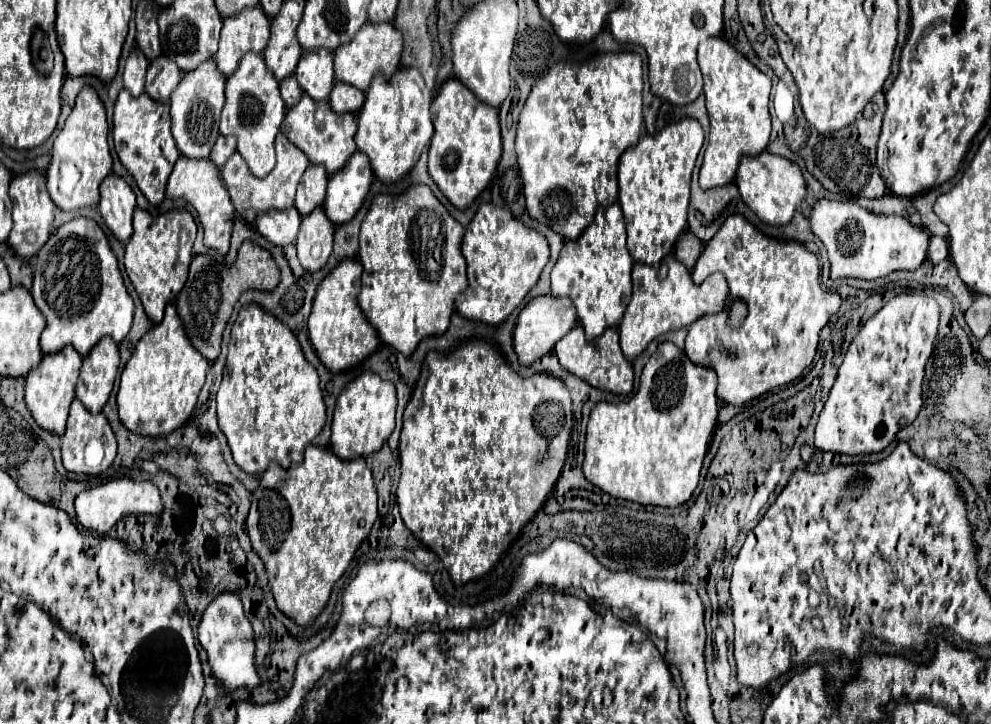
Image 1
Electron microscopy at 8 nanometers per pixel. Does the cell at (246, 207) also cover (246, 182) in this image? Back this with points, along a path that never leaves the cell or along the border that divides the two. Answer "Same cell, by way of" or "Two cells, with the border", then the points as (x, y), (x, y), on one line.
Same cell, by way of (245, 195)

